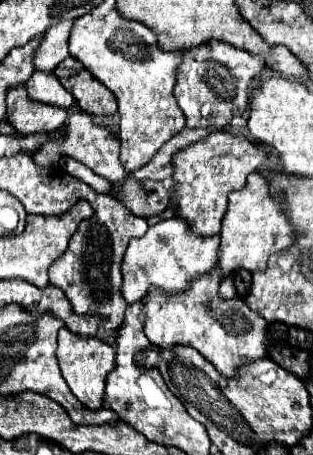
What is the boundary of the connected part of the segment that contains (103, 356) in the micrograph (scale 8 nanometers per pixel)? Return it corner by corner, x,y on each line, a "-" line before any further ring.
66,327
58,333
58,363
60,363
62,377
66,379
70,391
78,397
78,401
88,409
102,407
106,377
114,369
114,361
116,361
116,353
112,345
106,345
102,339
78,337
70,333

